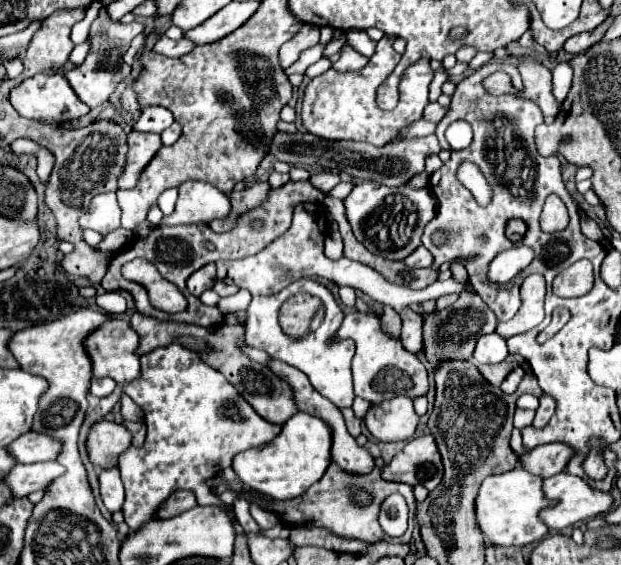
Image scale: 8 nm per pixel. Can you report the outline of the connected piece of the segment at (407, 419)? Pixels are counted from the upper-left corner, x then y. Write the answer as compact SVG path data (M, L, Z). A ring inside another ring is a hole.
M397 396L371 406L365 416L365 424L377 440L401 442L415 434L419 414L413 410L413 400L409 396Z

